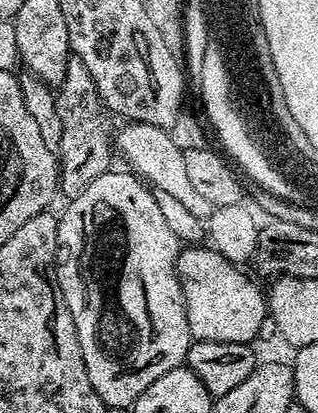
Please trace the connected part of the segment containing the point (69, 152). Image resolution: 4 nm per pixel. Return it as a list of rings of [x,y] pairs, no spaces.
[[[79,62],[69,63],[64,80],[60,83],[56,92],[56,105],[58,106],[58,119],[62,121],[62,138],[60,139],[58,153],[58,163],[60,165],[58,188],[63,195],[65,192],[65,197],[71,198],[82,194],[82,190],[86,190],[86,186],[90,186],[90,182],[94,182],[94,178],[106,174],[113,167],[114,128],[112,132],[112,124],[108,121],[110,113],[100,100],[98,90],[94,86],[94,78],[90,78],[88,71]]]

